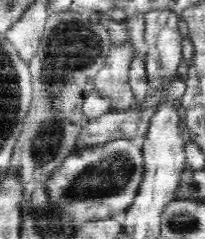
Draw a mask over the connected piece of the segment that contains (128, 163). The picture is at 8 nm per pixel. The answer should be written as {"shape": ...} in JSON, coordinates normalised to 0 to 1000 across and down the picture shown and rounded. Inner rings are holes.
{"shape":[[[580,577],[498,607],[415,615],[346,640],[273,724],[224,753],[229,828],[293,862],[307,929],[444,929],[546,908],[571,887],[629,879],[683,803],[702,753],[698,632],[639,586]]]}

